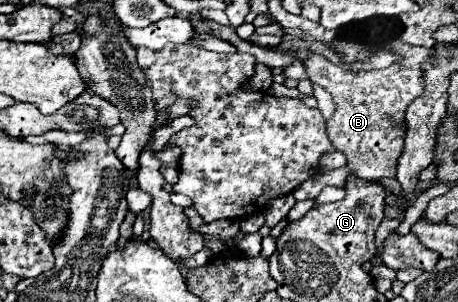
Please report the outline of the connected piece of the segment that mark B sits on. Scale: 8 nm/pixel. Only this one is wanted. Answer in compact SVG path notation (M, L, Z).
M392 40L390 44L384 44L384 48L390 48L402 56L400 62L392 64L386 70L352 74L316 54L304 62L310 80L330 92L336 102L336 112L326 122L326 134L334 148L346 154L350 172L362 180L396 176L396 160L402 154L406 132L404 128L394 126L394 122L404 122L404 112L408 104L424 92L422 64L432 58L432 50L410 46L402 40Z

